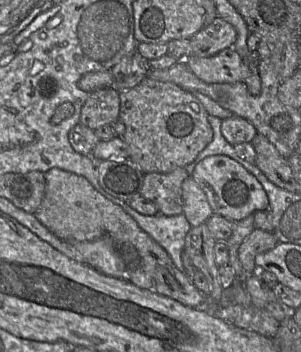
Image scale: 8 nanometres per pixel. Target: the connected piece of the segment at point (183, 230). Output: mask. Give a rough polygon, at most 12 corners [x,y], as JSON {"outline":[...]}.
{"outline":[[106,193],[186,274],[181,255],[192,226],[176,216],[142,215]]}

